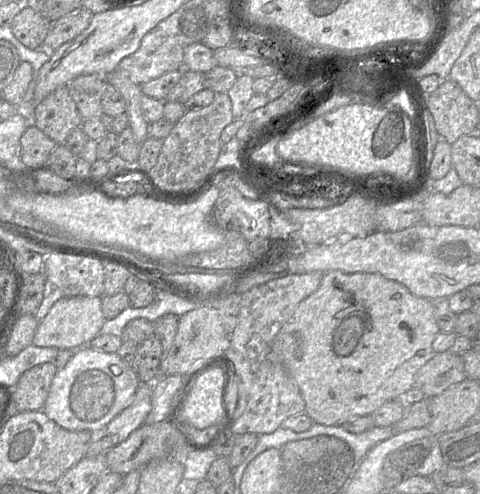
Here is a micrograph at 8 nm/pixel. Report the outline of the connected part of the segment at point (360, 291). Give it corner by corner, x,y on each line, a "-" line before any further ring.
328,271
323,274
319,288
300,302
291,319
275,336
272,350
296,383
305,402
305,413
312,419
313,423
341,426
356,418
371,415
384,403
398,400
404,393
413,388
416,373
435,354
432,343
439,331
433,301
415,296
404,285
375,273
347,274
341,271

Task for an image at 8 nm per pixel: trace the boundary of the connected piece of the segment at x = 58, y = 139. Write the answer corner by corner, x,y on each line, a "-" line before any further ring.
67,86
55,89
33,111
33,125
57,144
64,144
69,133
81,127
82,123

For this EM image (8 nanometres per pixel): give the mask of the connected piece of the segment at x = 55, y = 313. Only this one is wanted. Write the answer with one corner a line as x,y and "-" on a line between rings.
63,297
56,301
39,322
32,344
38,347
77,350
89,345
104,325
101,297

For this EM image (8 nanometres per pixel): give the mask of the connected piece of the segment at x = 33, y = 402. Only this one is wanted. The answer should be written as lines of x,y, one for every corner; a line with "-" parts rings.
51,362
25,371
12,388
12,401
18,412
42,410
57,368

